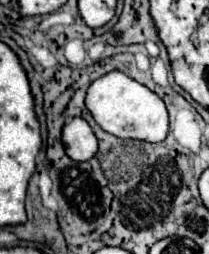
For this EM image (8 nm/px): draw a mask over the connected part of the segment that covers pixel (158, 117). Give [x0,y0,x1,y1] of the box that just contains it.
[86,70,168,142]

